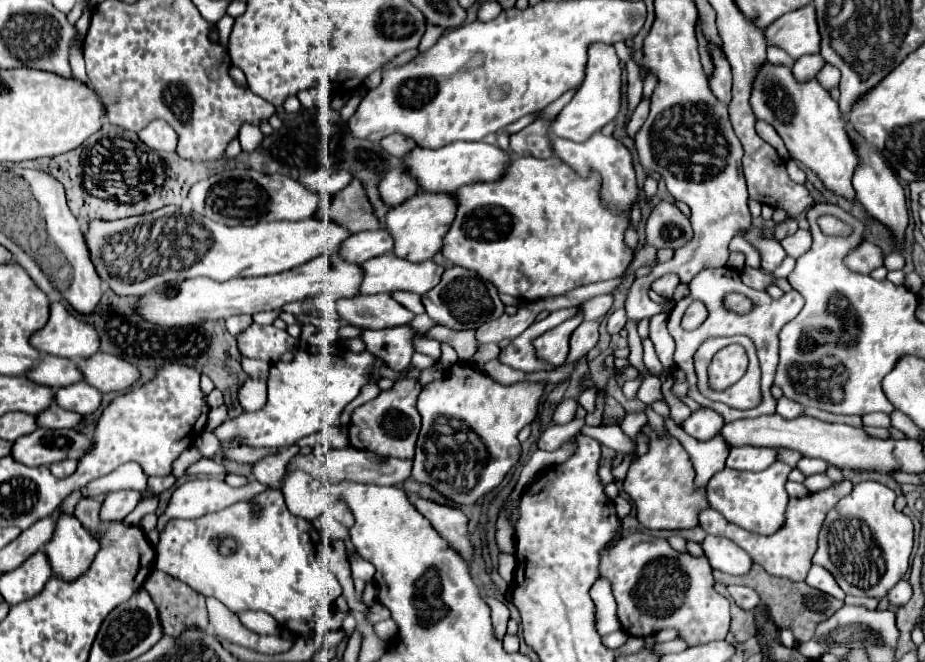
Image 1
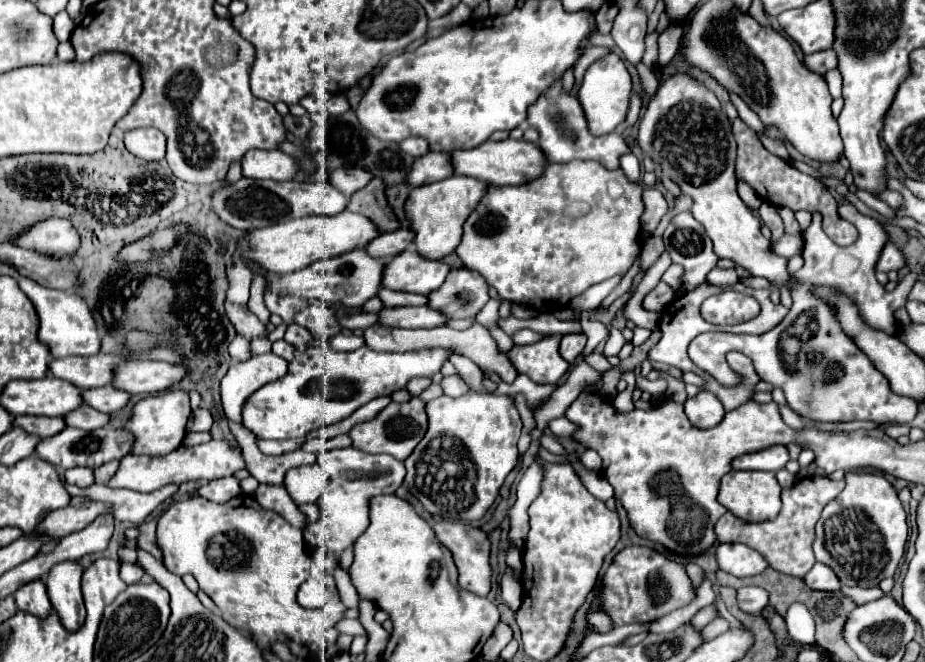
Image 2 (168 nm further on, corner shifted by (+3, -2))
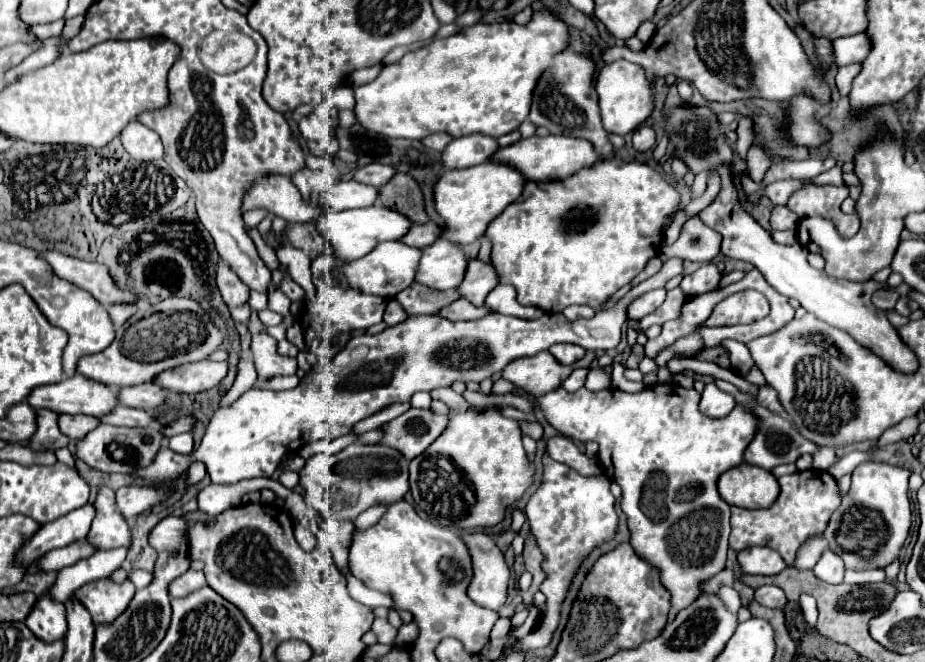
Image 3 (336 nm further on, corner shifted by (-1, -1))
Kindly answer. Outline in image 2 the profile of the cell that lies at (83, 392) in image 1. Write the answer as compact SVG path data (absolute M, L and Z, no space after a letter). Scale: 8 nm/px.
M96 387L96 389L88 389L84 393L84 401L86 405L98 409L98 411L104 411L104 413L116 413L120 411L122 407L128 405L128 401L132 399L130 393L122 391L122 389L116 389L116 387Z

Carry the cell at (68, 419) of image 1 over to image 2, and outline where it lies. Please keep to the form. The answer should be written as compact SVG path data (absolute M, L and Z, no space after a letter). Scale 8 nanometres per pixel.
M90 405L80 407L80 411L72 411L72 415L64 417L64 419L68 419L70 427L78 427L78 429L86 429L86 431L100 429L100 427L106 427L110 423L108 413L100 413Z

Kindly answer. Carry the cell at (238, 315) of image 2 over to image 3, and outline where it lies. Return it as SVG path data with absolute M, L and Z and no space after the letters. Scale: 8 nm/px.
M220 264L220 266L218 266L216 284L218 284L218 288L220 288L220 294L222 294L224 302L226 302L230 308L248 304L250 288L244 286L244 282L240 282L240 278L238 278L226 264Z

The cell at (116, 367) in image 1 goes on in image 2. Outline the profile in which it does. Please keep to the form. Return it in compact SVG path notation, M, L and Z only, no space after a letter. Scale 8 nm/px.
M128 361L116 371L114 387L136 393L160 393L172 389L180 379L188 375L188 367L164 363L164 361Z

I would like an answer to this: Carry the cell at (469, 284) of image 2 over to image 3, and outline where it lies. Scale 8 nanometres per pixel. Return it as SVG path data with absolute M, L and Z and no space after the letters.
M470 260L468 270L456 292L460 298L472 302L474 306L484 306L484 298L488 292L498 284L498 276L490 264L484 264L480 260Z

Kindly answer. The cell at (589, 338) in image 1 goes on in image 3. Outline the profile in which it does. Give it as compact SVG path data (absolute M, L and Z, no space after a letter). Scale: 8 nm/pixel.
M560 344L560 346L552 346L550 352L552 352L552 354L556 356L556 360L562 362L562 364L574 364L574 362L582 360L584 354L586 354L586 350L580 348L580 346L576 346L576 344Z

